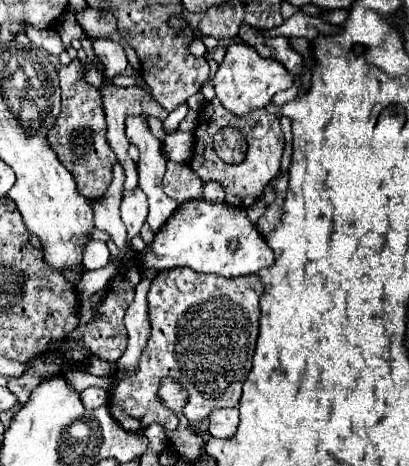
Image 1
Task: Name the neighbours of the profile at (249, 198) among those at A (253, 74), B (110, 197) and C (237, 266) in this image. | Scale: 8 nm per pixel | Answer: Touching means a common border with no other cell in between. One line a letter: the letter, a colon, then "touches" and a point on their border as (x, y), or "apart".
A: touches (235, 113)
B: apart
C: touches (234, 205)

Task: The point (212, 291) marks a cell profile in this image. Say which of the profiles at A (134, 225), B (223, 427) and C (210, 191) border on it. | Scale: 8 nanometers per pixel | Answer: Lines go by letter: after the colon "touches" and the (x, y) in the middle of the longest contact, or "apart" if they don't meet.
A: apart
B: touches (219, 408)
C: apart

